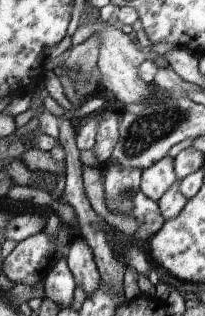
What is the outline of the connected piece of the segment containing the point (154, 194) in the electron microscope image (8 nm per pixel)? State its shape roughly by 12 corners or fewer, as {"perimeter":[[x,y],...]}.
{"perimeter":[[171,156],[142,171],[142,194],[154,202],[177,181]]}

